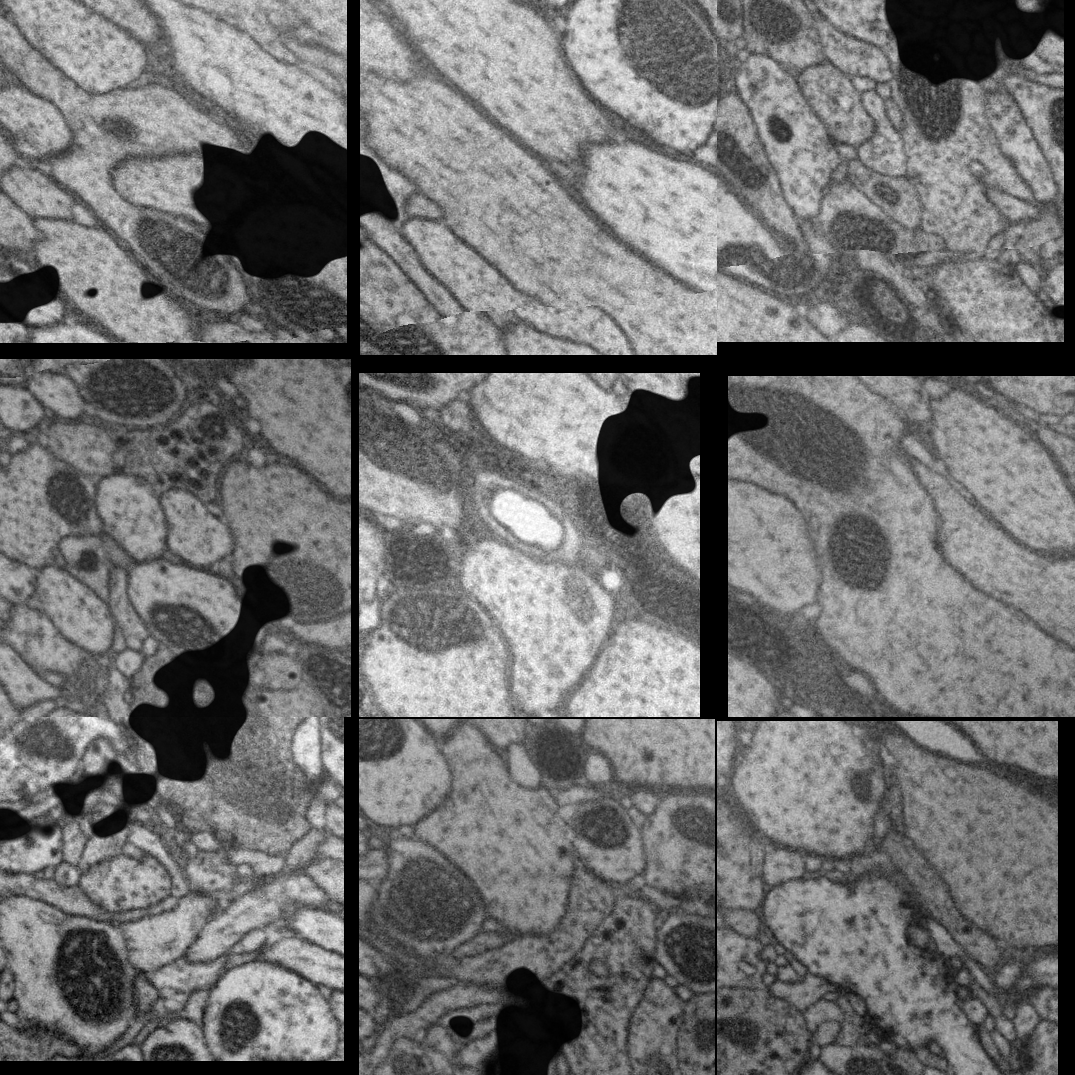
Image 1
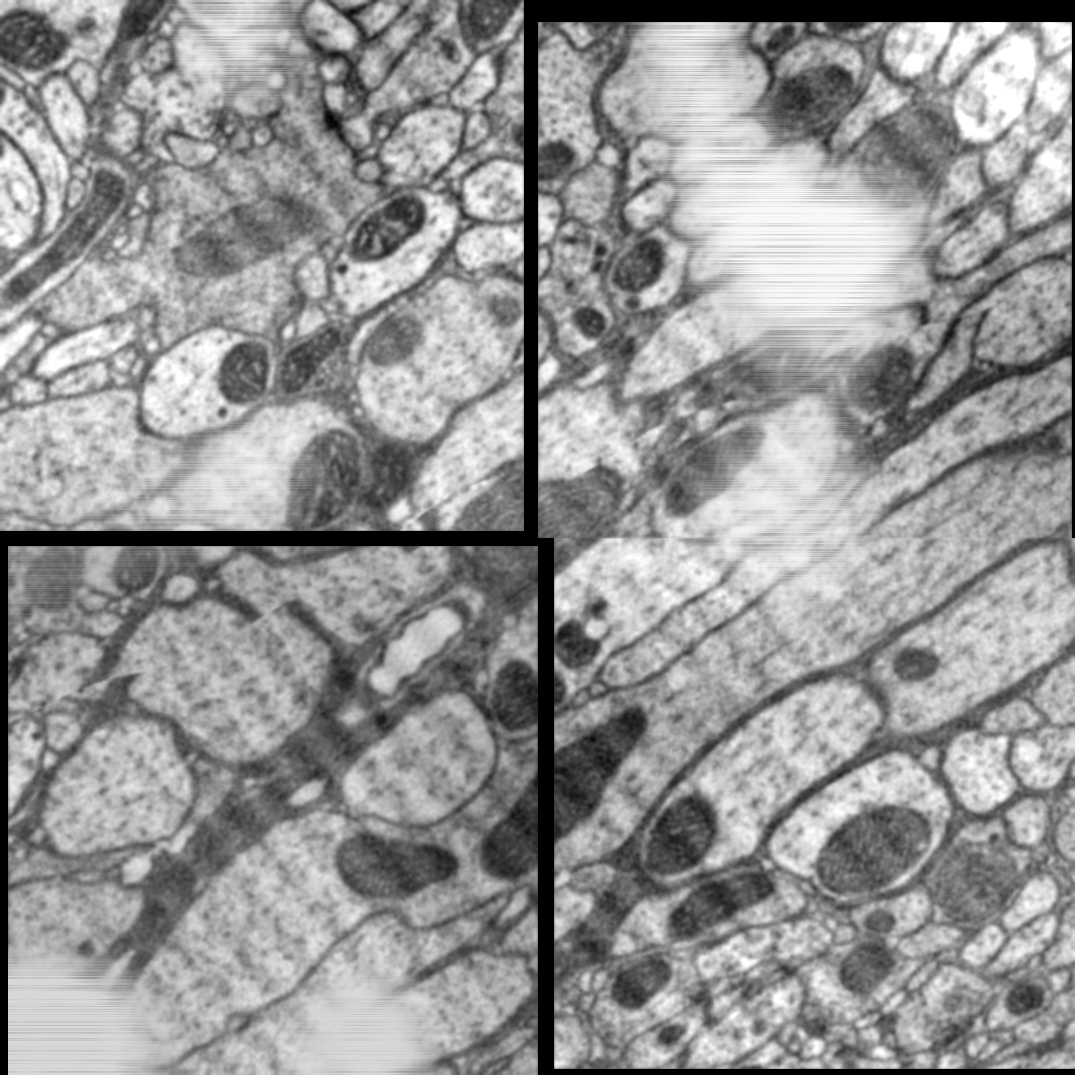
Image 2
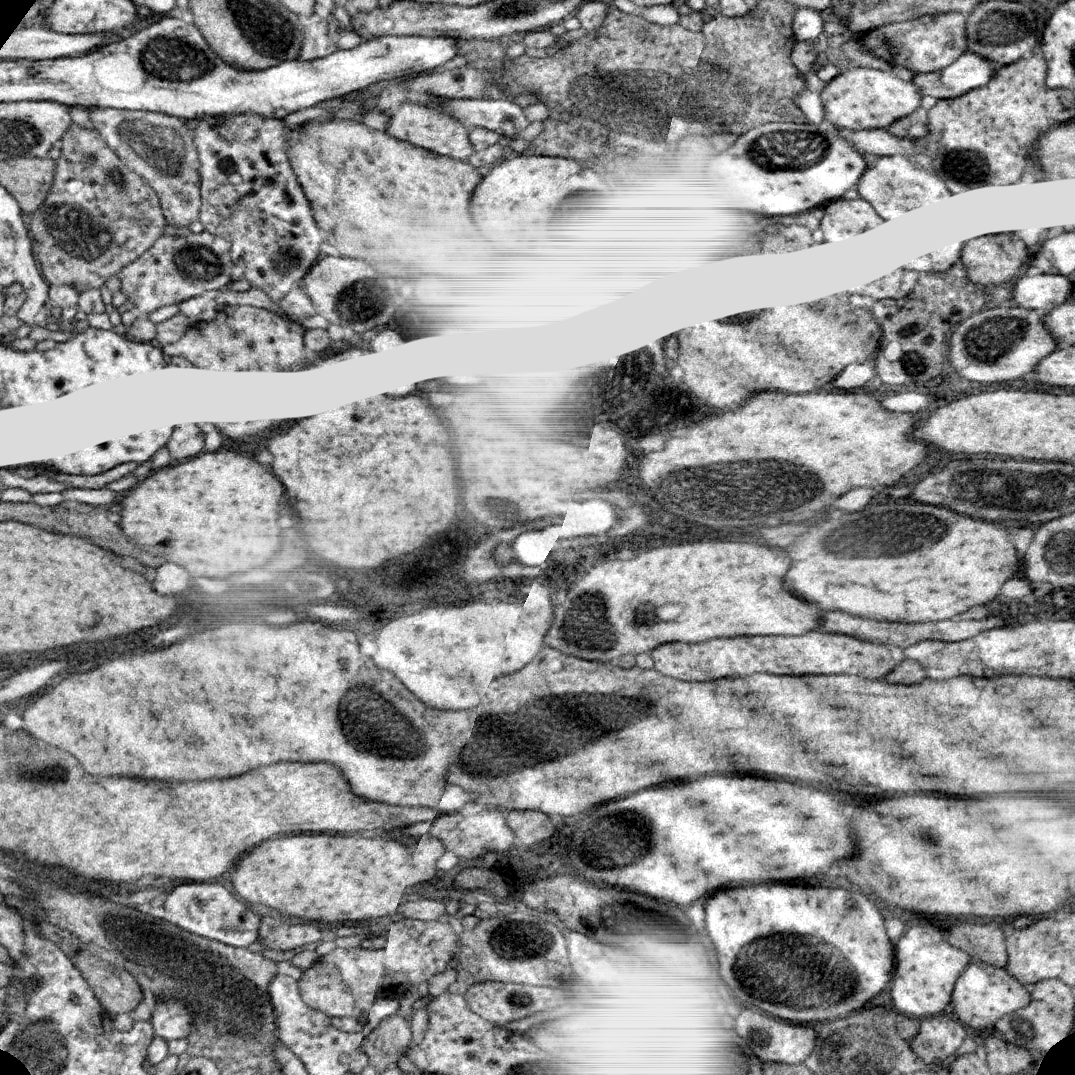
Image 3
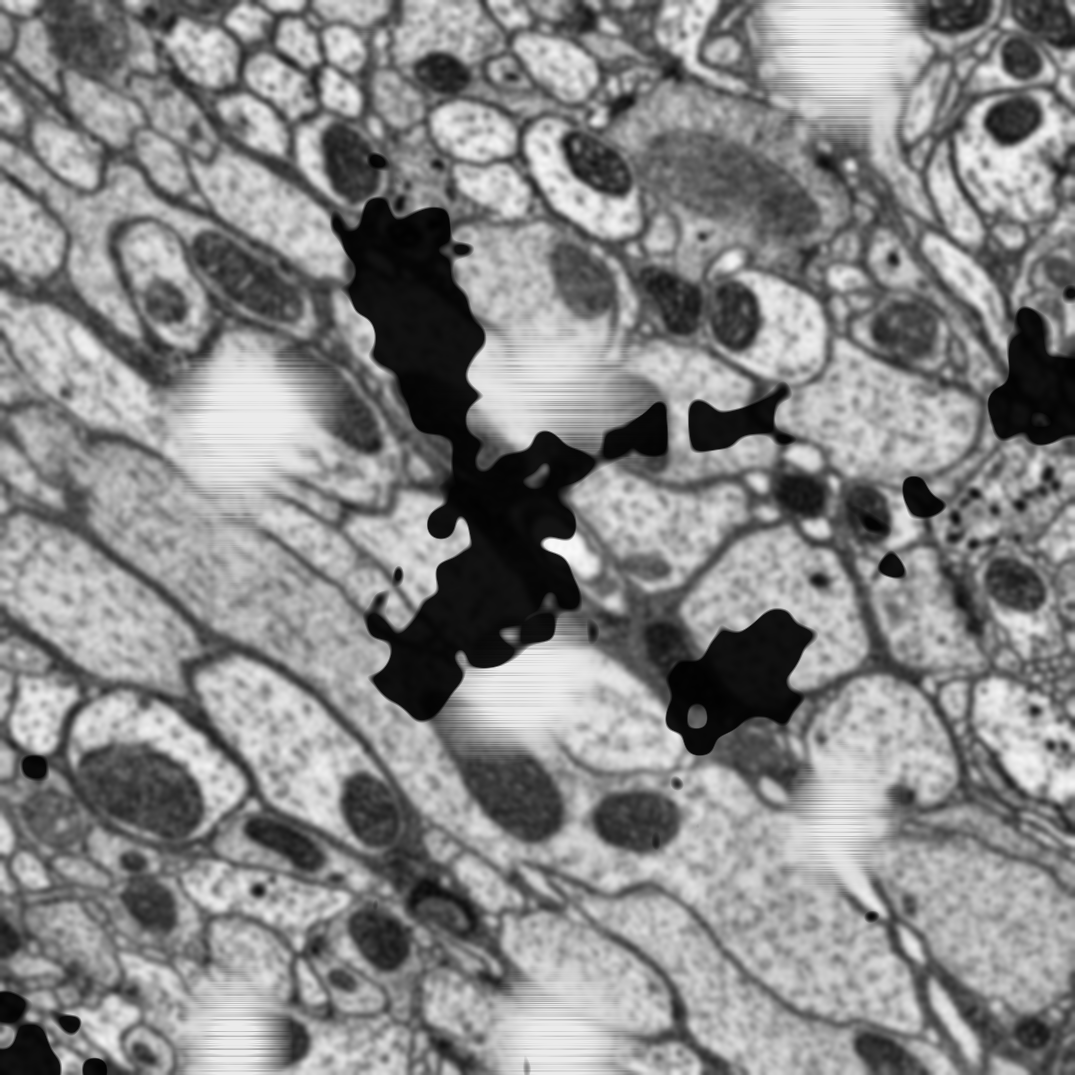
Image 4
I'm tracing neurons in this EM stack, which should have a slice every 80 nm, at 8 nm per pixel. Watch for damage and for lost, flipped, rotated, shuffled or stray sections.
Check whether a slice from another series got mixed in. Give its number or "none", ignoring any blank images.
none

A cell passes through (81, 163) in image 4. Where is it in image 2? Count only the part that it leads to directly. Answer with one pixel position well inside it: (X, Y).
(970, 247)

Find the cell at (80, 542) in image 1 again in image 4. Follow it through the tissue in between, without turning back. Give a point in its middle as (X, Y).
(505, 72)

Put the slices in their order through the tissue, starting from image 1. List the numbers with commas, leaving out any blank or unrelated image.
1, 4, 3, 2

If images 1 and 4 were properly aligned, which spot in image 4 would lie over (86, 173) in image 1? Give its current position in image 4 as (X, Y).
(145, 203)

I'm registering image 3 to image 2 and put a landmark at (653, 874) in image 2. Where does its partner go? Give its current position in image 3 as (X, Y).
(589, 853)

